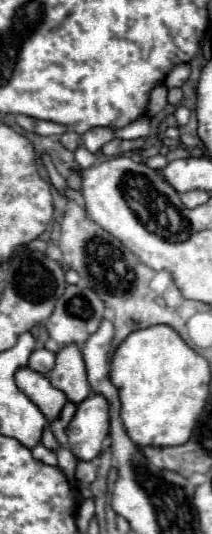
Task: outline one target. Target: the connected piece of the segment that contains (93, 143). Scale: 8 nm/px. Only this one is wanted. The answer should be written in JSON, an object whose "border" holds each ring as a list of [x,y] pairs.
{"border":[[[99,126],[99,128],[91,128],[83,134],[83,146],[89,150],[89,152],[99,152],[101,146],[105,142],[113,140],[113,128],[107,128],[107,126]]]}

